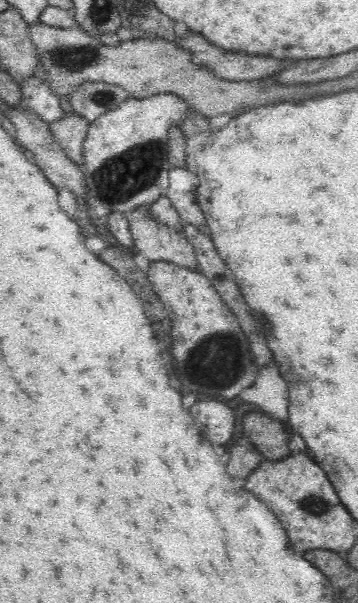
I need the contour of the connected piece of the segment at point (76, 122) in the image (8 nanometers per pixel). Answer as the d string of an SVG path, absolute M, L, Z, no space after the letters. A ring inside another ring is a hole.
M66 113L62 119L49 125L56 142L62 146L66 156L80 169L84 167L82 165L82 161L84 161L82 151L88 127L89 122L77 113Z

